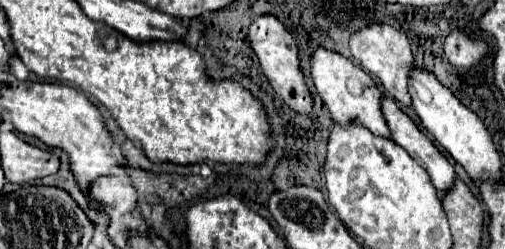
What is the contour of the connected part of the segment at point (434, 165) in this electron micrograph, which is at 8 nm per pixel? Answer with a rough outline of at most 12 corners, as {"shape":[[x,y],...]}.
{"shape":[[392,99],[382,113],[392,139],[428,171],[434,187],[452,187],[454,167]]}

